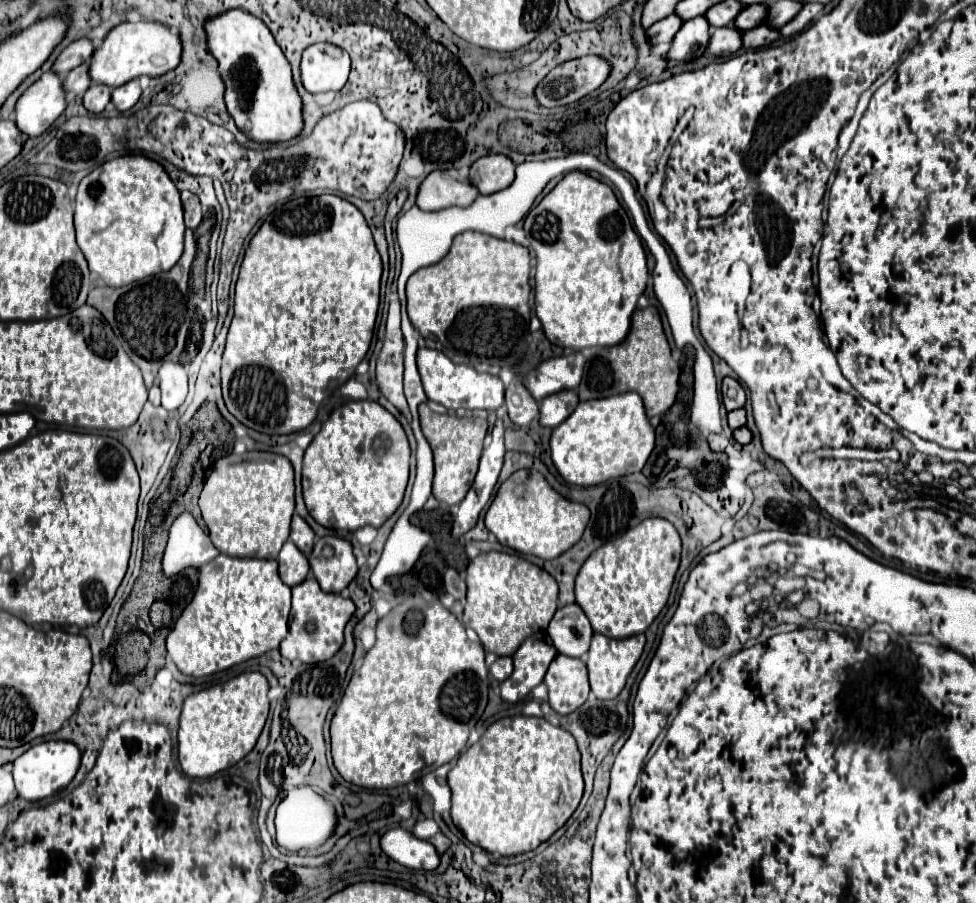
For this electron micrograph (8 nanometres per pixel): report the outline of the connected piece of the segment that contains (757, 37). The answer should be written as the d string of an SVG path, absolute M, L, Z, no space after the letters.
M757 26L757 28L751 28L749 32L743 32L743 48L761 48L761 46L767 46L775 40L779 40L779 32L777 30L771 30L767 26Z

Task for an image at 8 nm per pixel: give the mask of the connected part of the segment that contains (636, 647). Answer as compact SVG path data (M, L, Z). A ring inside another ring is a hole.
M595 634L591 640L591 648L587 652L591 692L601 700L617 698L627 682L627 676L631 674L633 666L637 664L637 660L643 652L643 646L645 646L645 634L637 634L633 638L623 638L623 640L613 640L613 638L607 638L603 634Z

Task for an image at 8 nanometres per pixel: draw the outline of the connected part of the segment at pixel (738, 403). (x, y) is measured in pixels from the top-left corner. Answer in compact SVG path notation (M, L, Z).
M723 378L721 396L723 396L723 404L725 404L727 410L743 408L745 406L745 400L747 400L743 386L735 378Z

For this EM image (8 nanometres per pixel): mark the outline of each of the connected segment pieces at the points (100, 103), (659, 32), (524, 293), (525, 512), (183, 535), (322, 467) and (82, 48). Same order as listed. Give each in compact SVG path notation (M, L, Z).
M91 84L89 90L83 94L83 106L93 114L103 112L109 100L111 100L111 88L101 84Z
M667 16L665 20L659 20L657 24L653 24L653 28L647 28L647 42L661 44L661 42L671 42L675 32L681 28L681 18L679 16Z
M465 232L465 234L459 234L455 236L453 240L453 246L451 250L447 252L447 256L433 264L433 266L427 266L427 268L421 268L417 270L409 280L407 280L407 314L409 314L409 320L411 324L421 332L423 338L435 338L443 344L443 352L447 352L447 356L457 362L457 364L473 364L473 362L487 362L491 366L513 366L519 362L521 358L521 344L523 344L523 338L527 336L529 332L529 318L531 318L531 308L529 308L529 250L521 244L515 244L515 242L507 242L507 240L499 240L499 238L493 238L489 234L479 234L479 232Z
M517 470L497 490L487 514L485 526L503 546L521 554L533 554L543 560L557 558L583 536L589 522L589 510L557 494L537 470Z
M181 512L169 528L169 538L167 538L165 554L163 554L163 574L167 578L175 578L175 576L183 574L185 568L201 568L203 564L211 562L217 554L219 554L219 550L213 546L209 534L197 524L193 514Z
M351 400L351 402L347 402L345 406L333 410L333 414L329 416L329 420L321 426L321 432L313 438L313 442L311 442L309 448L305 450L305 458L303 458L303 498L305 498L305 506L307 506L309 514L311 514L321 526L333 528L333 530L341 528L341 530L353 532L353 530L359 530L361 526L367 526L367 524L379 528L379 526L399 508L399 504L401 504L401 500L403 500L405 486L407 486L407 478L409 478L409 456L411 456L411 452L409 452L409 442L407 442L407 436L405 436L403 426L401 426L401 424L395 420L395 416L389 414L381 404L377 404L377 402L373 402L373 400Z
M77 40L73 44L69 44L67 48L63 48L63 52L57 56L57 60L51 66L51 72L55 72L57 76L65 76L69 70L77 68L79 64L87 62L89 56L93 54L93 46L89 44L89 40Z

